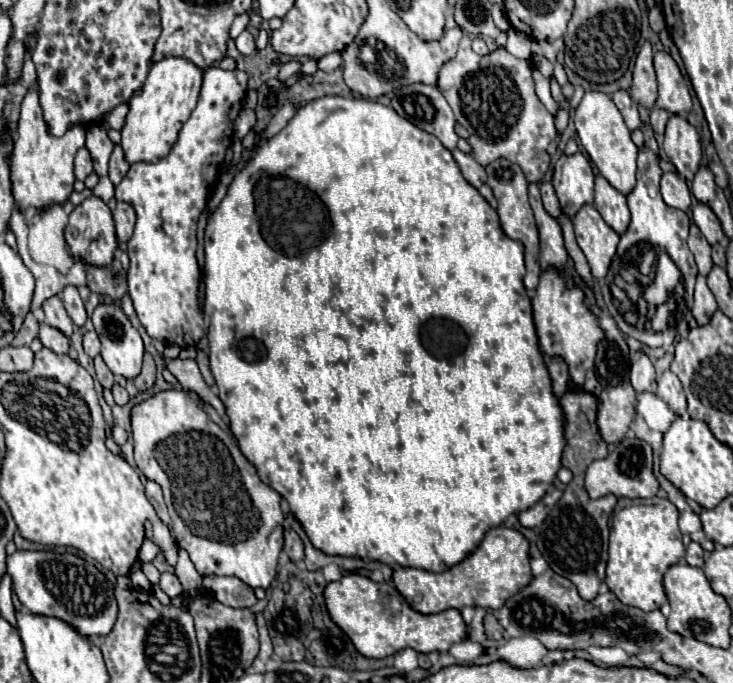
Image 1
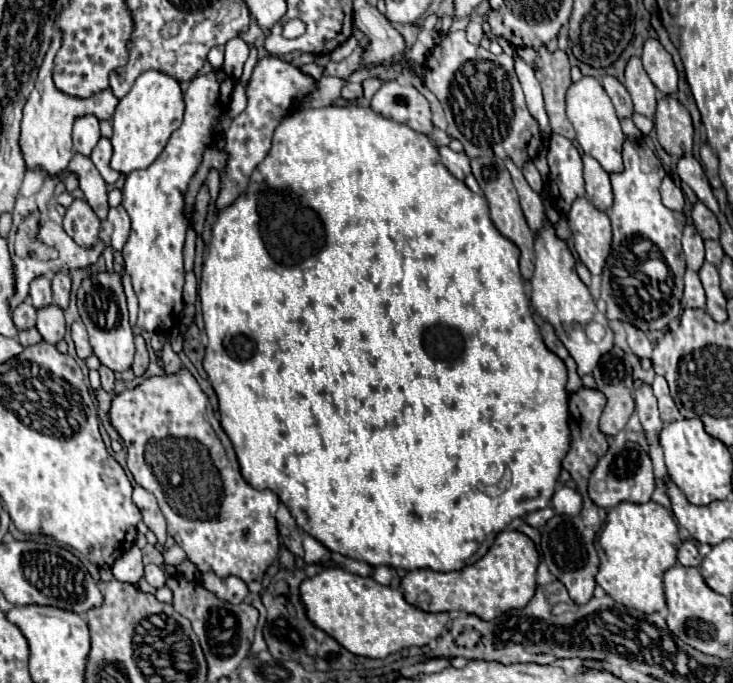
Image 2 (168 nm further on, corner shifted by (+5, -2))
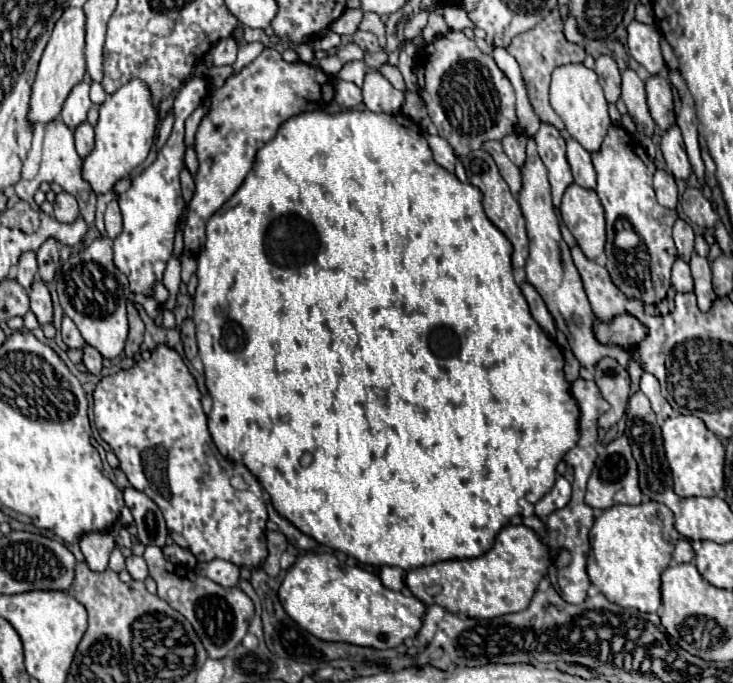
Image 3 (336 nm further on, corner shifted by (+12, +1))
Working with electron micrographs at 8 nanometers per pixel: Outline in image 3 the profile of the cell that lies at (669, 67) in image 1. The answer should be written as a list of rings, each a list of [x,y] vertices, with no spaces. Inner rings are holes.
[[[632,21],[628,27],[628,49],[630,55],[650,73],[660,75],[666,69],[666,63],[660,53],[660,29],[656,25],[644,25]]]

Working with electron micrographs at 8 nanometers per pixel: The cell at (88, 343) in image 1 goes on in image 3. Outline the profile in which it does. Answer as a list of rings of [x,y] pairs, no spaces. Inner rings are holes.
[[[64,317],[64,321],[62,321],[62,341],[66,343],[68,349],[82,349],[84,347],[84,339],[70,317]]]

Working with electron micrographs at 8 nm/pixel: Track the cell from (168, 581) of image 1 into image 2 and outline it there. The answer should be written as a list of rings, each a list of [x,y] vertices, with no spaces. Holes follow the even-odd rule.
[[[147,564],[143,576],[145,576],[145,580],[147,580],[153,588],[161,588],[161,586],[165,586],[165,572],[163,572],[161,566]]]

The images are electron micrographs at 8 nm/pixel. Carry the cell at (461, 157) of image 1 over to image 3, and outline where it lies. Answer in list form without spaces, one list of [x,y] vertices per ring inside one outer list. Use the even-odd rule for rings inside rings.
[[[428,135],[428,145],[430,145],[432,153],[434,153],[434,161],[436,161],[438,165],[442,165],[446,171],[454,173],[456,155],[454,155],[450,143],[448,143],[444,137],[440,137],[440,135]]]

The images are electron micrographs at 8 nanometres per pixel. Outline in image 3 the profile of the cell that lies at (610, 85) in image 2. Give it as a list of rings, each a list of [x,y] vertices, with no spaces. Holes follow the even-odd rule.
[[[600,55],[596,59],[594,71],[598,75],[598,81],[600,81],[602,89],[604,89],[606,101],[616,103],[620,99],[620,71],[618,71],[616,61],[608,55]]]

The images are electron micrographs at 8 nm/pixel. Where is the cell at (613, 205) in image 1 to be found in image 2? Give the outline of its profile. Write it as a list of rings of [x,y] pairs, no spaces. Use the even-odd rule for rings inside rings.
[[[583,154],[583,176],[585,176],[585,198],[591,204],[595,204],[599,210],[611,208],[613,190],[611,190],[609,174],[589,154]]]

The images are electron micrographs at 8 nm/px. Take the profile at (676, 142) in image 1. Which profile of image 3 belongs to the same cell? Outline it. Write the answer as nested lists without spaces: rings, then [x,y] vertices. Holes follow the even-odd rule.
[[[656,75],[646,79],[646,95],[648,95],[648,109],[652,119],[656,121],[658,129],[668,131],[676,125],[674,115],[674,101],[672,101],[672,85],[666,77]]]

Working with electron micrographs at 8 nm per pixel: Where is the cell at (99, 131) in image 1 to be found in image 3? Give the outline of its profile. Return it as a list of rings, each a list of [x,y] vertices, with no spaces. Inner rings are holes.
[[[80,83],[72,89],[72,93],[68,95],[64,107],[62,107],[62,121],[66,123],[68,129],[76,129],[80,123],[86,121],[86,115],[88,115],[88,109],[92,107],[92,101],[88,97],[88,91],[90,91],[90,85],[88,83]]]

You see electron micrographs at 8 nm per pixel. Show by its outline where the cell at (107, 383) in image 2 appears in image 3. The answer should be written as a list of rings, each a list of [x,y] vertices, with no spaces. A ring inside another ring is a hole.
[[[84,345],[84,365],[88,367],[88,371],[92,375],[100,375],[100,371],[102,371],[102,355],[94,347]]]

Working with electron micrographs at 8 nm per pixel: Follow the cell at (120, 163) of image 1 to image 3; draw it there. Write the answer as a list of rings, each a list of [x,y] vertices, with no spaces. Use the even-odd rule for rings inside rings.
[[[86,121],[80,127],[76,127],[74,131],[74,139],[76,139],[76,151],[78,155],[84,159],[90,155],[90,151],[94,149],[94,127]]]

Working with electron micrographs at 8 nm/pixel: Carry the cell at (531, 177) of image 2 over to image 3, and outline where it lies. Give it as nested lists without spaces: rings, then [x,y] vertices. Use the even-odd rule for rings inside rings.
[[[508,135],[502,139],[504,153],[516,167],[524,167],[526,161],[526,137],[524,135]]]

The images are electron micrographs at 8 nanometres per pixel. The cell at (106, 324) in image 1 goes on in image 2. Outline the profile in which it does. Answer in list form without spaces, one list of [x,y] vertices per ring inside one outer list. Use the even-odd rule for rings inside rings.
[[[101,270],[101,272],[95,272],[95,274],[91,272],[89,276],[85,276],[77,290],[77,310],[79,310],[79,318],[83,320],[87,328],[93,354],[101,360],[101,364],[105,364],[107,368],[115,372],[123,372],[131,368],[135,344],[133,344],[133,332],[129,324],[121,274]]]

